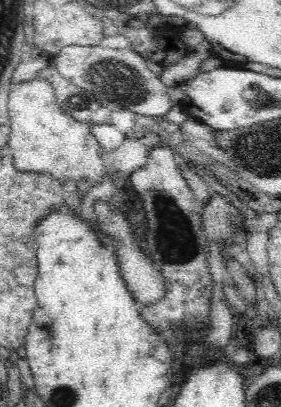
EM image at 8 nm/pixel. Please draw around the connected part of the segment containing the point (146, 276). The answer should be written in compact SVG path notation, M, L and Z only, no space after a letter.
M98 200L93 203L93 212L95 213L94 218L99 224L99 229L105 234L111 237L111 243L115 247L113 254L115 255L117 266L119 269L120 277L130 296L134 298L134 302L137 305L150 305L150 303L156 303L164 299L166 295L166 281L165 277L161 274L157 267L152 265L152 260L148 256L145 250L142 250L132 238L132 231L130 230L130 224L124 217L122 209L114 210L110 206L110 202L104 200Z

